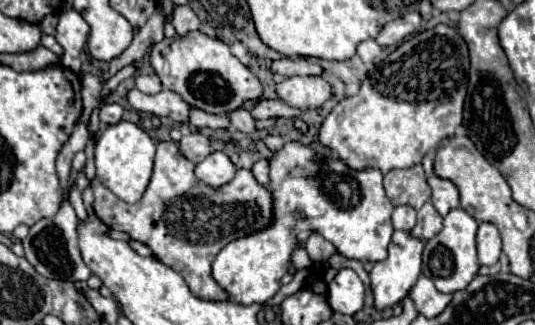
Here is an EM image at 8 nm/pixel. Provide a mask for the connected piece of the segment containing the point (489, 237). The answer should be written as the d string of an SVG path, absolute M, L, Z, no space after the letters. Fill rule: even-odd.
M480 223L476 247L480 265L494 265L498 261L502 253L502 243L500 243L500 233L492 223Z

